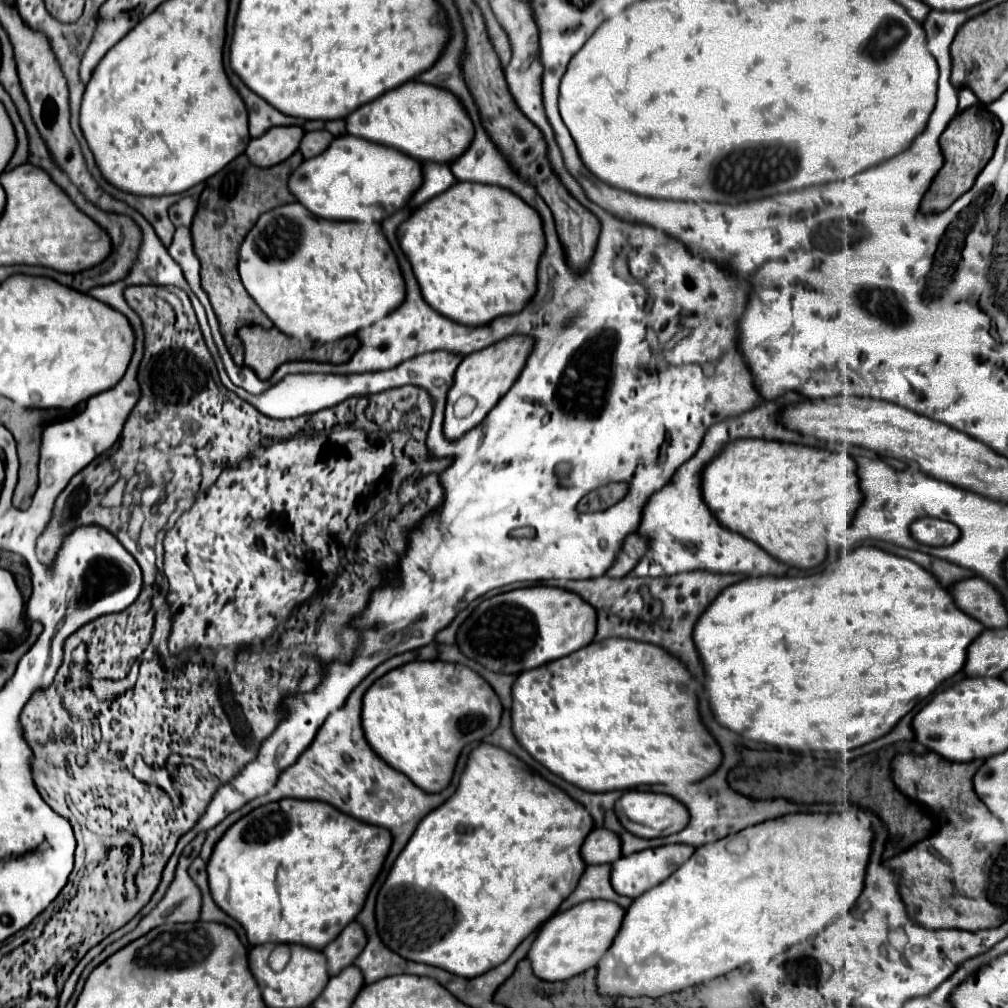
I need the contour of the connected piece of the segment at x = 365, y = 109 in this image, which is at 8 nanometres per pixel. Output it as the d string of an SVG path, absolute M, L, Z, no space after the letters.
M408 81L398 89L386 91L382 97L358 107L348 119L348 133L372 143L394 147L418 161L434 161L450 165L474 139L474 123L462 101L448 89Z

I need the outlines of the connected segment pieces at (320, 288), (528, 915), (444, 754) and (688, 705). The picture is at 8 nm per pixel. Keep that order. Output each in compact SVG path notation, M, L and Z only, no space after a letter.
M296 201L258 219L240 247L238 269L256 305L294 339L338 341L386 317L406 297L398 259L380 223L322 219Z
M480 743L480 747L476 747L470 753L468 765L460 777L460 785L458 785L456 793L446 803L442 803L438 809L430 811L418 823L414 837L410 837L408 845L402 849L402 853L394 861L390 875L378 893L376 921L378 921L378 933L380 933L382 941L392 951L396 951L398 955L402 955L410 961L442 967L460 977L478 977L478 975L498 967L502 961L506 961L510 957L510 953L514 953L516 945L522 943L528 935L532 935L550 915L554 915L556 909L560 907L560 903L576 889L576 885L586 869L586 863L580 855L580 847L582 847L586 835L592 831L592 827L594 827L594 821L592 821L588 809L584 809L584 805L574 801L560 787L550 785L544 777L534 773L524 761L520 761L516 755L508 753L506 749L490 745L490 743Z
M412 661L398 669L392 669L366 691L362 705L362 725L368 743L376 753L394 769L408 775L420 789L438 793L452 781L456 761L462 749L478 739L488 737L502 717L502 703L496 691L476 671L460 663L446 661Z
M632 639L590 643L562 659L524 671L512 689L512 729L520 745L544 767L592 793L654 783L696 783L722 763L722 749L702 723L692 673L666 649Z

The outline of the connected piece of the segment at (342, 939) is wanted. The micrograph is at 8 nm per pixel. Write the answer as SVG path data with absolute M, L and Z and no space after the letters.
M352 921L342 935L338 935L330 945L326 945L322 951L328 957L328 965L330 965L330 975L338 975L344 967L352 965L354 959L362 953L362 949L366 947L366 931L362 929L362 925L358 921Z

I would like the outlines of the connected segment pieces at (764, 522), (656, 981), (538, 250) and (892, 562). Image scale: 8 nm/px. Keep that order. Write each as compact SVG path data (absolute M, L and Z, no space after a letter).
M738 439L726 445L726 449L706 465L702 473L702 493L710 511L724 527L742 533L772 557L800 569L818 567L826 559L828 525L838 515L852 517L862 503L858 465L852 455L846 451L832 453L826 449L766 439Z
M842 811L842 813L790 813L790 815L782 815L752 827L746 827L738 833L730 833L724 839L718 839L714 843L706 843L702 847L696 847L692 857L682 863L666 881L662 881L660 885L652 887L650 891L646 891L644 895L640 895L630 909L626 911L624 917L624 925L618 933L618 937L612 943L612 949L606 951L606 957L602 957L600 965L598 965L598 975L596 975L596 985L598 991L602 995L612 995L612 997L620 997L620 995L628 995L628 997L660 997L666 993L676 993L680 989L686 989L690 985L714 979L718 975L724 975L736 967L742 967L746 963L758 963L758 961L770 961L772 957L784 953L788 947L818 935L830 921L834 921L838 915L848 913L856 899L860 897L862 889L864 889L864 879L866 879L866 867L870 861L870 849L872 849L872 841L874 841L874 831L870 821L860 819L856 813L852 811Z
M454 183L438 197L418 207L398 229L400 247L412 263L426 303L462 325L486 325L500 315L518 313L536 291L538 263L546 247L538 211L508 189L482 183Z
M856 547L854 551L844 553L836 563L828 565L822 573L816 573L816 575L748 577L740 583L726 587L716 597L716 601L708 607L708 611L698 619L698 623L694 627L694 643L704 661L708 699L710 699L710 707L714 709L716 721L720 725L744 735L746 739L776 745L776 747L798 749L798 751L844 753L844 751L856 749L860 745L866 745L866 743L890 733L892 727L906 713L910 713L922 699L926 699L930 693L934 693L942 685L942 681L954 677L966 663L968 645L984 629L986 627L980 621L976 621L974 617L960 611L956 607L952 593L948 593L948 589L918 563L898 557L898 555L890 555L876 547Z

